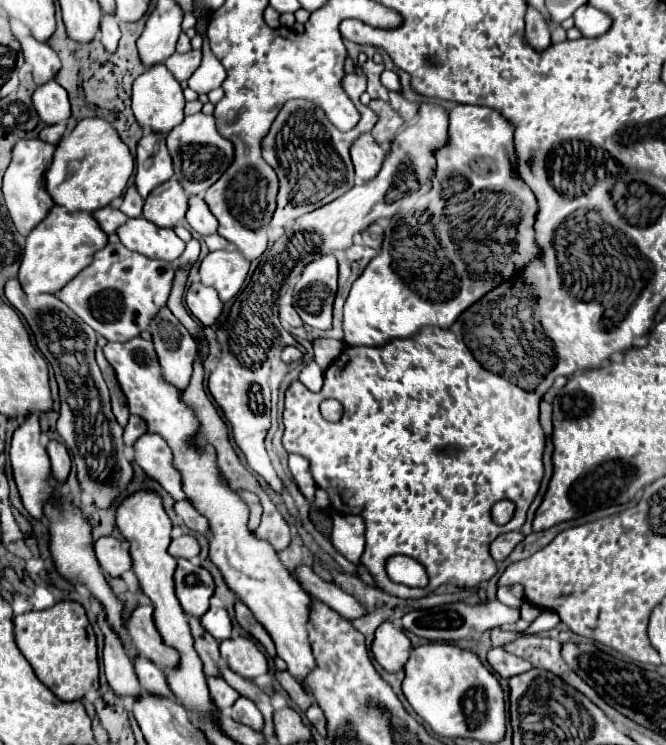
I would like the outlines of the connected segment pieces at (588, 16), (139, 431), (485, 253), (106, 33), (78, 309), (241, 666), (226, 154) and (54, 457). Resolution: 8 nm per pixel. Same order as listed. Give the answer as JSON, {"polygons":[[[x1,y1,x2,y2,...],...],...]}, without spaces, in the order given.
{"polygons":[[[584,4,574,12,574,22,584,36,600,36,604,34,604,30,608,30,612,20,604,12,596,10,594,6]],[[130,416,128,424,126,424,126,428,124,428,124,444,126,444,128,448,132,448,134,442,136,442,142,434,146,434,146,422,144,422,142,418,138,418,138,416]],[[456,104,450,110,450,126,448,126,448,142,438,148,434,152,436,158,436,166,434,166,434,174,432,174,432,188,428,194,420,196,416,206,412,210,406,212,396,212,390,218,388,228,384,230,384,242,382,242,382,250,378,256,374,256,368,266,364,268,364,272,358,276,358,280,352,284,350,296,344,304,344,342,348,346,382,346,394,338,410,338,414,334,418,334,420,328,424,326,440,326,440,328,448,328,456,322,456,318,468,308,472,306,480,296,484,296,488,290,492,290,492,286,498,286,504,278,512,278,514,272,518,274,528,262,530,258,536,258,540,254,540,248,536,246,534,240,534,220,536,220,536,198,534,194,528,190,528,186,524,186,518,178,516,172,512,170,512,158,514,156,514,146,512,146,512,126,510,122,506,122,504,118,500,118,500,114,496,114,490,108,484,106,468,106,468,104]],[[106,14,102,16,102,24,100,24,100,34,98,34,100,42,104,44,104,48,108,52,116,52,118,48,118,40,120,40,120,28,118,22,114,18,108,18]],[[120,242,106,244,94,254,92,264,72,278,56,296,108,342,128,342,142,330,148,330,160,306,166,306,174,274,174,266,164,260,130,252]],[[238,636,238,638,224,640,220,644,220,656,236,674,244,678,256,678,266,674,268,670,266,656,258,650,252,638]],[[202,112,186,116,184,122,168,134,166,144,174,162,174,178,190,196,204,194,228,170,228,166,234,160,232,142,218,134,214,116,206,116]],[[50,440,48,442,48,456,52,460,52,478,60,484,66,482,68,474,70,474,70,456,68,456,68,450,64,444,56,442,56,440]]]}

